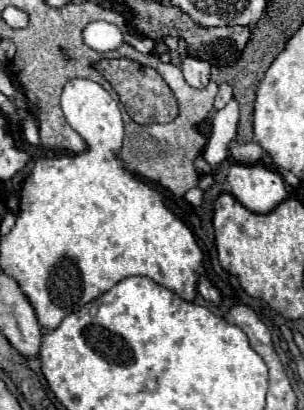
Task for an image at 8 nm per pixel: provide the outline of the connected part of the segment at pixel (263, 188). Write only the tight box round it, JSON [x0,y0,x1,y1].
[227,164,287,214]

